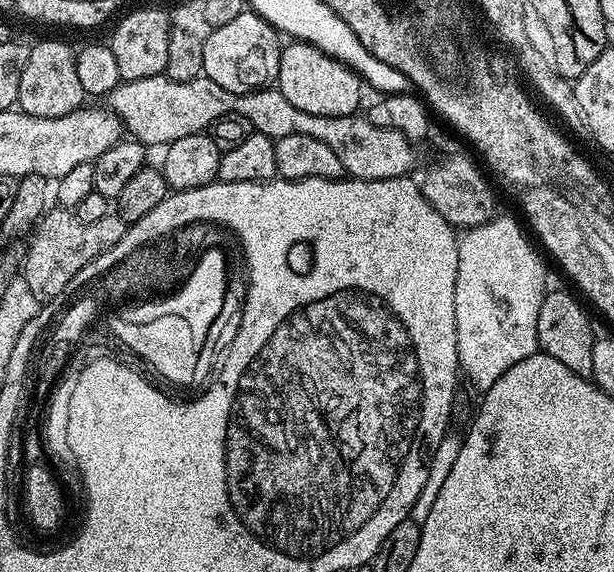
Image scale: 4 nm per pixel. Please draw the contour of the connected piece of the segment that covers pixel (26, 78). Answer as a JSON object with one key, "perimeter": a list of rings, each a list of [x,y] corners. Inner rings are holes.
{"perimeter":[[[43,40],[40,44],[32,43],[30,50],[25,70],[21,70],[18,111],[37,118],[61,118],[84,107],[85,94],[81,90],[75,65],[76,49],[70,48],[63,40]]]}

